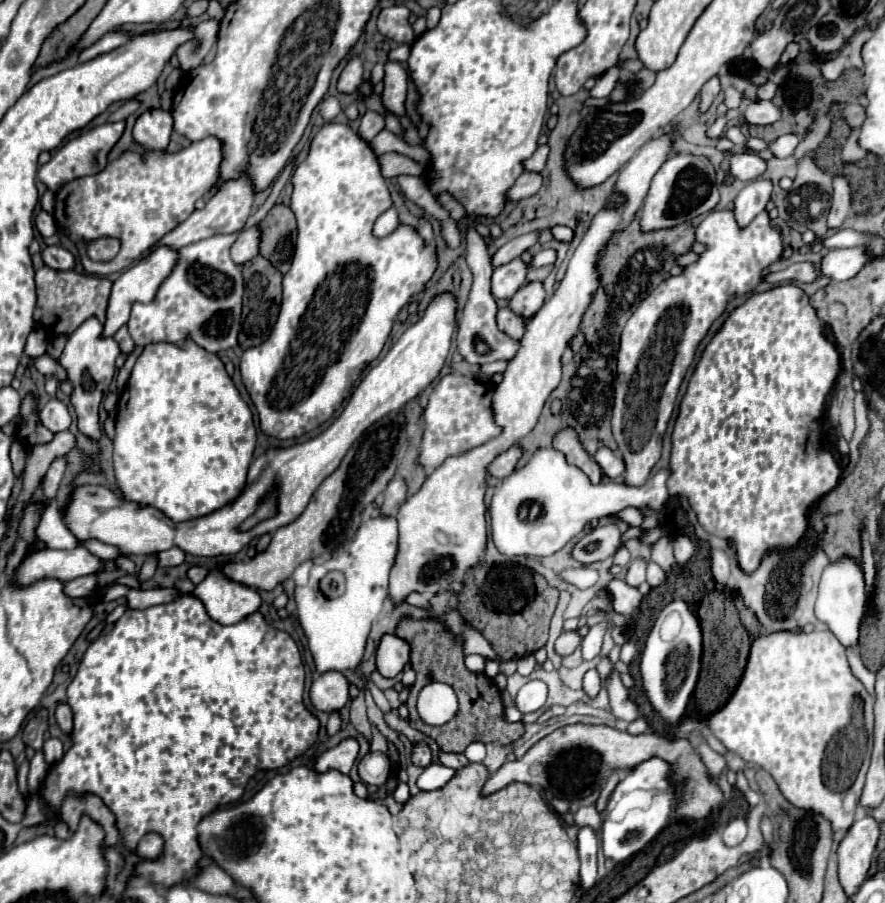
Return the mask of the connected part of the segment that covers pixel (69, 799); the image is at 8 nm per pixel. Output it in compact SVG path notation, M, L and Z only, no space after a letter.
M71 794L65 796L59 806L61 818L67 822L69 830L77 828L77 822L81 814L89 814L95 822L103 826L105 834L105 846L115 846L119 842L119 828L115 824L113 812L103 804L103 800L95 794Z

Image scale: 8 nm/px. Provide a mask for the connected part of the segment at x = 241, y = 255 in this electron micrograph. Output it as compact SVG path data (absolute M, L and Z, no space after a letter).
M247 228L243 230L237 240L233 242L231 246L231 260L235 264L245 264L249 262L249 258L255 258L259 254L257 250L259 246L259 234L257 234L257 228Z

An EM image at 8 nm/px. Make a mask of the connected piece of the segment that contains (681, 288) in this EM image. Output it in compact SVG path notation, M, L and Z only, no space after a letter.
M731 210L711 212L695 232L695 240L705 244L705 252L699 254L697 262L683 268L679 276L669 276L663 280L635 310L635 314L629 318L623 334L621 334L621 348L617 354L617 378L615 378L615 402L611 412L611 424L613 424L613 436L619 444L619 450L625 458L627 472L625 472L625 484L629 486L641 486L647 482L651 468L657 464L661 456L663 446L663 434L667 430L667 424L671 420L675 400L681 388L681 382L689 370L689 366L695 360L695 352L701 344L701 340L707 336L711 324L725 312L727 302L731 298L743 296L757 288L757 284L763 278L763 270L773 264L781 252L783 252L783 240L781 234L771 228L771 218L767 212L761 212L753 218L749 226L739 226L735 220L735 214Z

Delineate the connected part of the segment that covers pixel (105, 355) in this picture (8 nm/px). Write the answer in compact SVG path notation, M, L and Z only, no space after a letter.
M91 316L89 320L85 320L67 340L65 350L59 358L61 366L67 370L69 374L69 382L73 384L73 396L71 396L71 404L77 412L77 422L79 422L79 430L83 434L87 434L91 440L97 440L101 436L99 430L99 404L103 400L105 390L109 388L109 384L113 382L115 376L115 360L119 356L119 344L113 338L103 338L103 324Z

